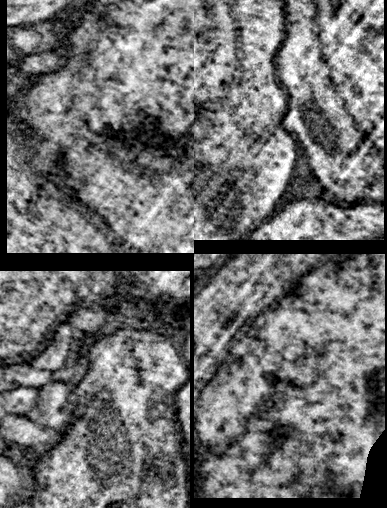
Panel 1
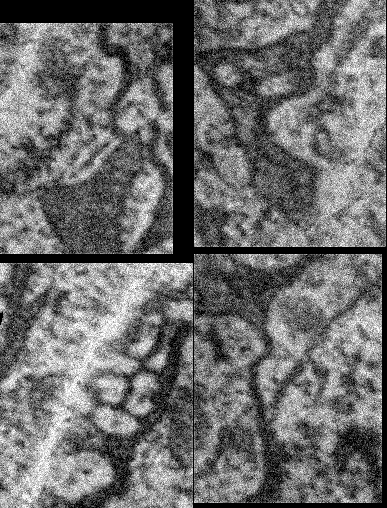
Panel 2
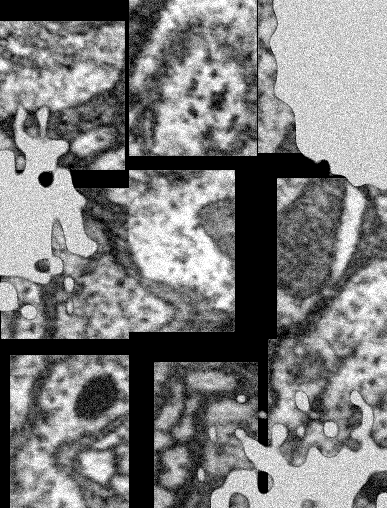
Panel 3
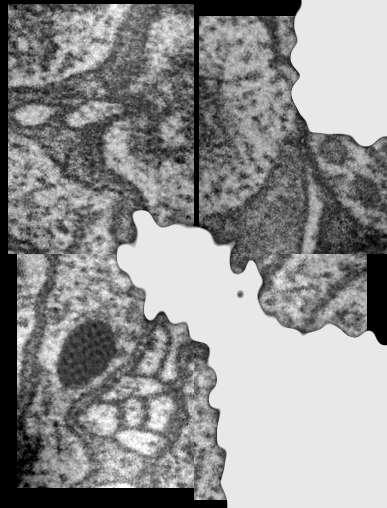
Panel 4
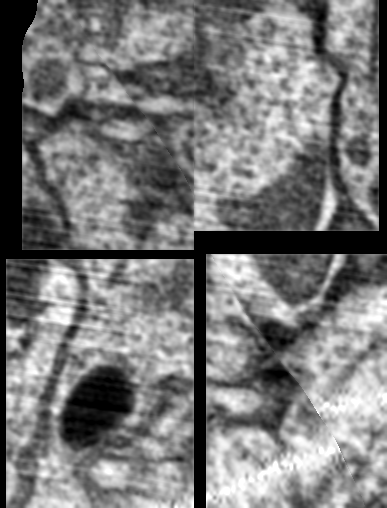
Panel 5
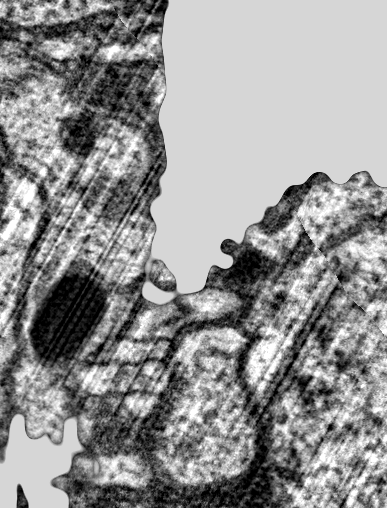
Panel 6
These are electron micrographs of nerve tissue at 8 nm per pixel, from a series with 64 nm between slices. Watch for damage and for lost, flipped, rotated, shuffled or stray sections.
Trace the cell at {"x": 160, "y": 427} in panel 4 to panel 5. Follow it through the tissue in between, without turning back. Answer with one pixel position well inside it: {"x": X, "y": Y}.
{"x": 170, "y": 477}

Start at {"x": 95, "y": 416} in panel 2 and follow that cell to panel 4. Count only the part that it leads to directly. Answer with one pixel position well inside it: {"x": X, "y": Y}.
{"x": 144, "y": 443}

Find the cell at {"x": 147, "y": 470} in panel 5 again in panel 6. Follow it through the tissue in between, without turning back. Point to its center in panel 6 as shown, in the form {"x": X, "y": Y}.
{"x": 129, "y": 381}

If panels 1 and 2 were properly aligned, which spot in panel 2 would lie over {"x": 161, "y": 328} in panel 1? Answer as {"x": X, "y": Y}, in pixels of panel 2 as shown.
{"x": 239, "y": 302}

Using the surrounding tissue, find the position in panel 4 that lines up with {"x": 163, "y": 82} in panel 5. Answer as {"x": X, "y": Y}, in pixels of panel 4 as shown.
{"x": 99, "y": 91}

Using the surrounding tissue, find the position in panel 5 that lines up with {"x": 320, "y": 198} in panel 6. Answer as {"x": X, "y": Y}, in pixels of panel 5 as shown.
{"x": 366, "y": 305}

